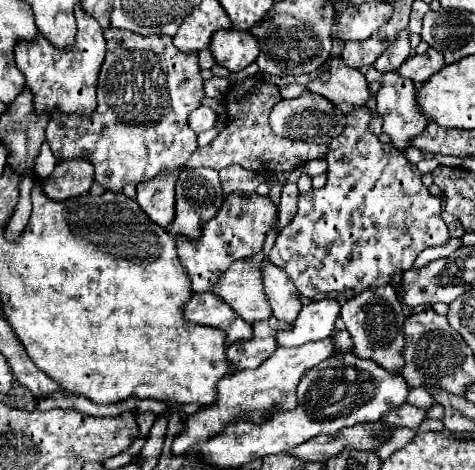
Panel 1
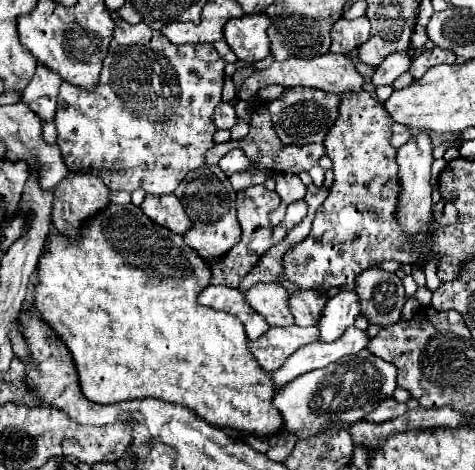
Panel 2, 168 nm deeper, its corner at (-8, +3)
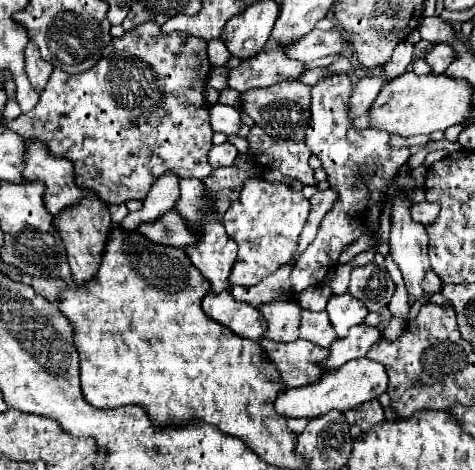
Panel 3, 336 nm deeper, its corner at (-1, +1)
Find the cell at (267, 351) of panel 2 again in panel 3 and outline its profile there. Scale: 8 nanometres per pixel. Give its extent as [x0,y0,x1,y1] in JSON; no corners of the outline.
[259,338,329,388]

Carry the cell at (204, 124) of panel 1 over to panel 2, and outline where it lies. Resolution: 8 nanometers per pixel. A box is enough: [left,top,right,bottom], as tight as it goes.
[214,102,236,128]

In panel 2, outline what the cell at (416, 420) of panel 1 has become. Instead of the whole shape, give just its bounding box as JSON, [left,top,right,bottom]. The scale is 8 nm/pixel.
[364,398,408,424]

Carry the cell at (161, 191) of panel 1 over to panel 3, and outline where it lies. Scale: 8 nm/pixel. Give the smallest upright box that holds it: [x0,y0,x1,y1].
[137,210,197,248]

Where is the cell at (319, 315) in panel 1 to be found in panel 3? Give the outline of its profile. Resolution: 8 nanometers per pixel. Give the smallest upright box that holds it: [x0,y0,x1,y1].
[327,294,367,338]

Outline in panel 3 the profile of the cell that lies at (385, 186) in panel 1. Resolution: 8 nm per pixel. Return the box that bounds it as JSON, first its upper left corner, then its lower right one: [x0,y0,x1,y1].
[291,74,411,292]

